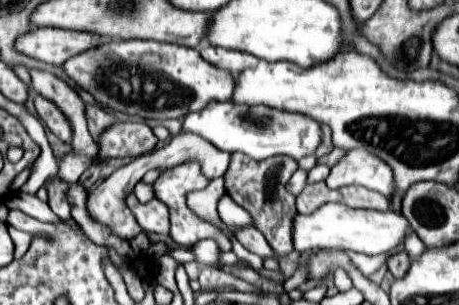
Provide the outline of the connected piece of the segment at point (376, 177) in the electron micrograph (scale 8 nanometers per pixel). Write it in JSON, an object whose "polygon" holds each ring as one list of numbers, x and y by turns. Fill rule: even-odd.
{"polygon":[[360,148,346,152,346,156,330,170,326,184,330,188,364,186,384,194,388,200,392,200,396,194,392,168,384,160]]}

